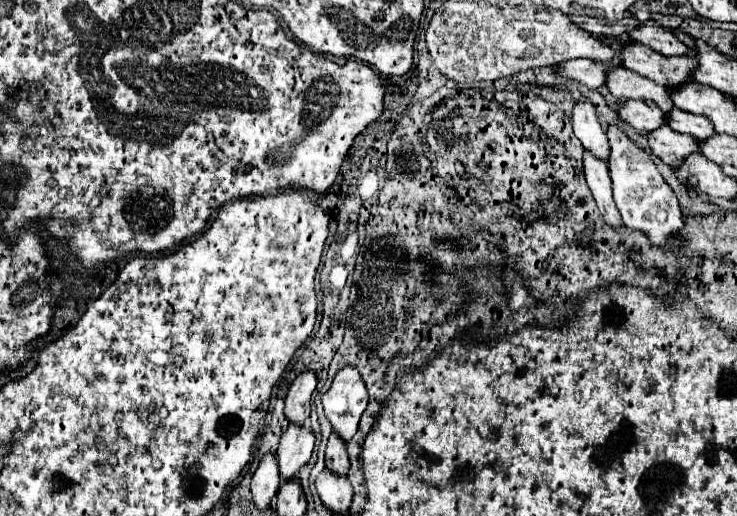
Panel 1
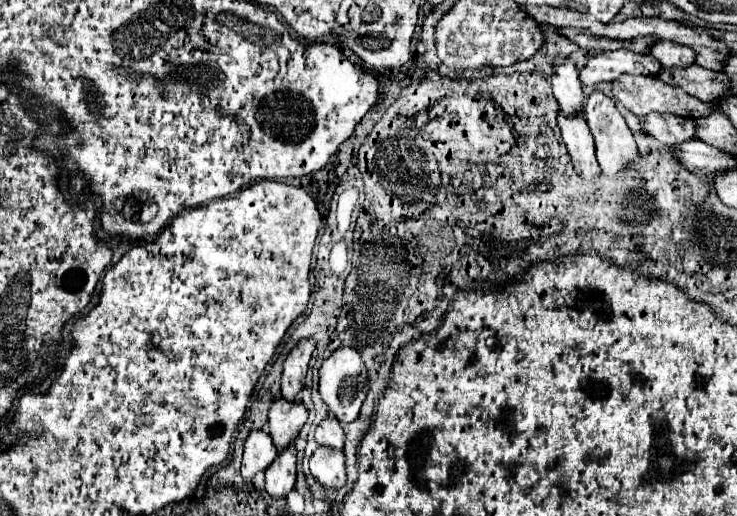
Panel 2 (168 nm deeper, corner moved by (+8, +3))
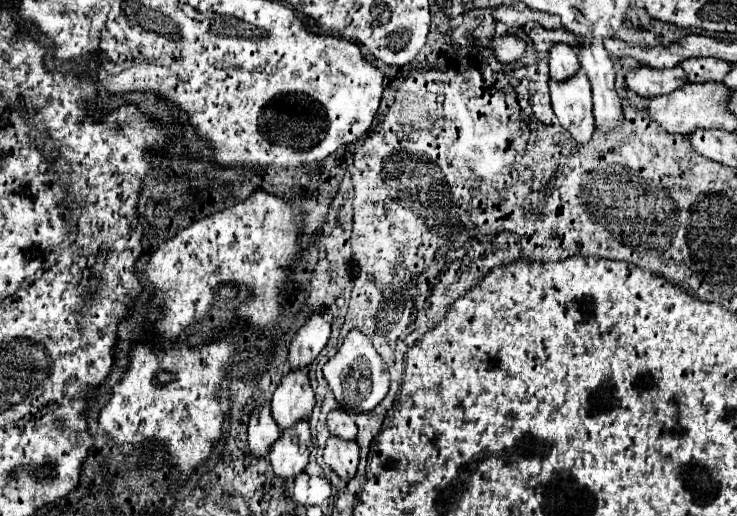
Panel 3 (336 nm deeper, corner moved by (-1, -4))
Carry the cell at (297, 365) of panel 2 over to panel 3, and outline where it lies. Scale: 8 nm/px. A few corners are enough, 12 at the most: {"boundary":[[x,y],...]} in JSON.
{"boundary":[[318,312],[292,338],[290,368],[308,366],[326,348],[330,324]]}

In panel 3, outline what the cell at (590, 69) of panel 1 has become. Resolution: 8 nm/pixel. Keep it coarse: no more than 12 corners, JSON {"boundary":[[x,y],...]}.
{"boundary":[[636,66],[626,72],[628,90],[656,96],[680,88],[680,66]]}

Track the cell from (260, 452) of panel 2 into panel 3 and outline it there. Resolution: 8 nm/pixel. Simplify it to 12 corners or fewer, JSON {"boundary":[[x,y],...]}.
{"boundary":[[270,408],[252,412],[248,442],[254,458],[266,458],[280,438]]}

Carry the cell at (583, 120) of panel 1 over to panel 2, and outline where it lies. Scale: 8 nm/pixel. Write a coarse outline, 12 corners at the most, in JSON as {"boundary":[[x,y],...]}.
{"boundary":[[555,57],[551,85],[561,111],[583,111],[579,69]]}

